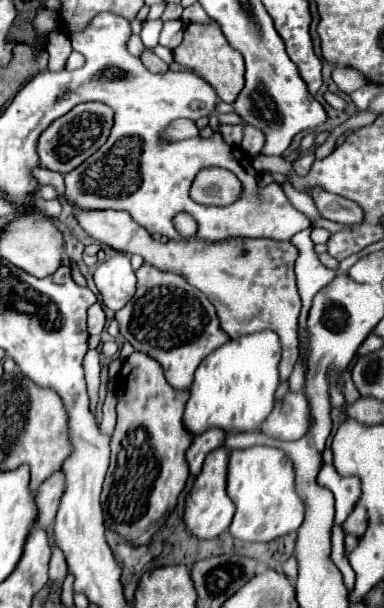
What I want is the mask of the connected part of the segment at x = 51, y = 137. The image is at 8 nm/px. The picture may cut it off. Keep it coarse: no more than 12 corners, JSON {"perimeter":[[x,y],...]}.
{"perimeter":[[93,101],[53,121],[41,167],[73,171],[107,141],[113,109]]}

